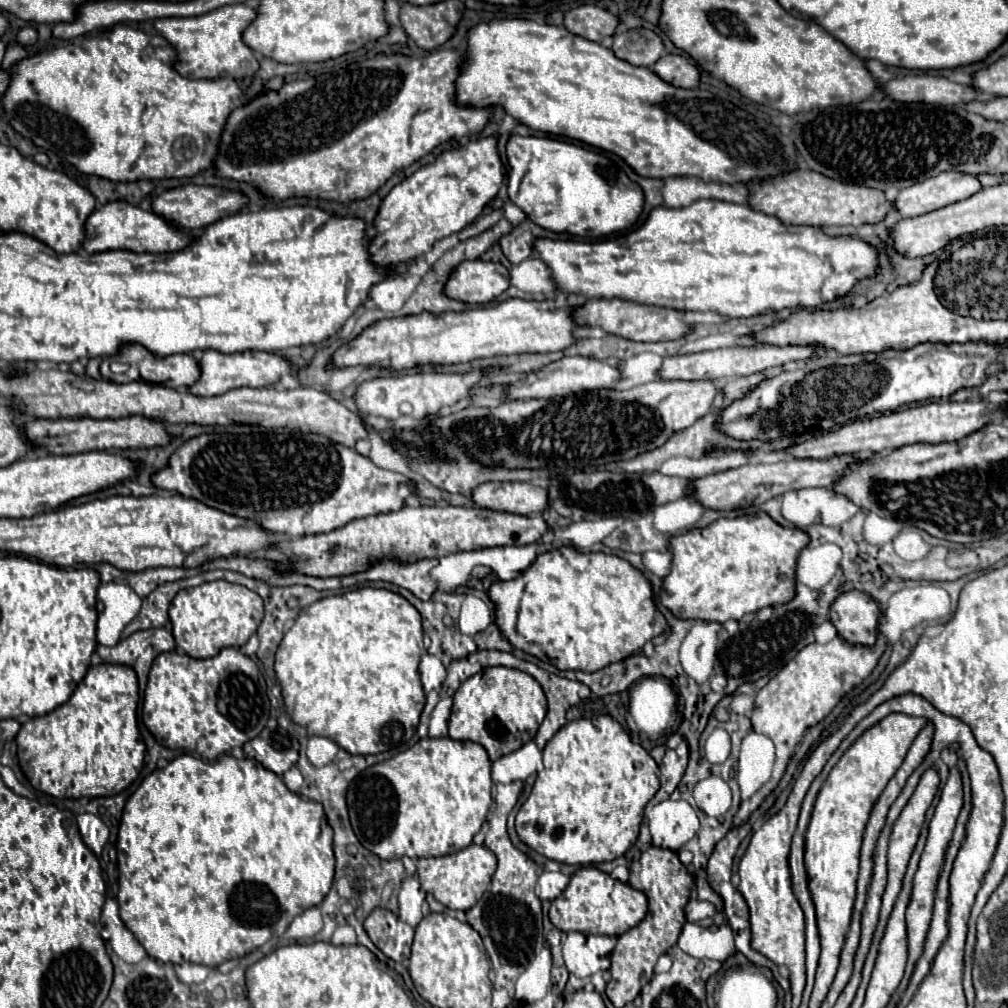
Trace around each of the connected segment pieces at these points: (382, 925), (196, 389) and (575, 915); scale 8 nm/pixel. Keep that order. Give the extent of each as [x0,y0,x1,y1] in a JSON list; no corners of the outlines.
[[364,908,414,962],[190,350,292,396],[550,868,648,936]]

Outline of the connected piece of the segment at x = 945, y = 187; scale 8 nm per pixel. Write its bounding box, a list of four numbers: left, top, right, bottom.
[896,172,982,218]

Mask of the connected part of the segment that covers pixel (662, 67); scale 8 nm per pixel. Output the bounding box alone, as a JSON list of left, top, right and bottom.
[654,54,700,88]

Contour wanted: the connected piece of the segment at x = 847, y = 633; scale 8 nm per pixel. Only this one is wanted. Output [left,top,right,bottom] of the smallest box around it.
[830,590,882,646]

